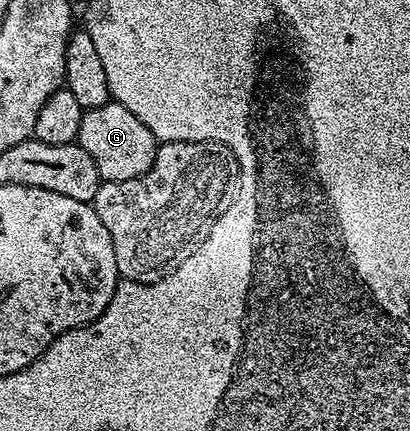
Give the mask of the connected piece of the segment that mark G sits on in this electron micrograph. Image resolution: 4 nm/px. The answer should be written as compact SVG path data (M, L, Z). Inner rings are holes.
M112 101L90 111L82 110L79 133L75 142L83 149L87 149L91 161L95 161L95 169L99 169L99 177L107 183L131 181L135 177L147 173L147 169L151 169L151 165L155 161L159 146L159 140L151 133L151 129L147 129L147 125L143 125L143 121L139 121L139 117L135 117L135 113L131 113L131 109Z

